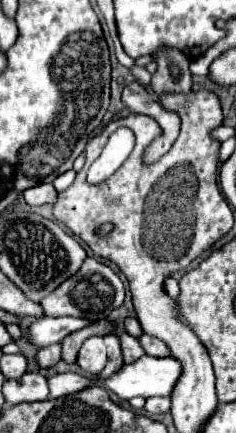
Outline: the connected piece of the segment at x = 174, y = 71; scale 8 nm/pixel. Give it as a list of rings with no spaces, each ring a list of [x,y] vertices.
[[[161,50],[153,58],[159,66],[151,80],[151,88],[157,96],[191,92],[193,80],[189,72],[189,58],[183,58],[179,50]]]

